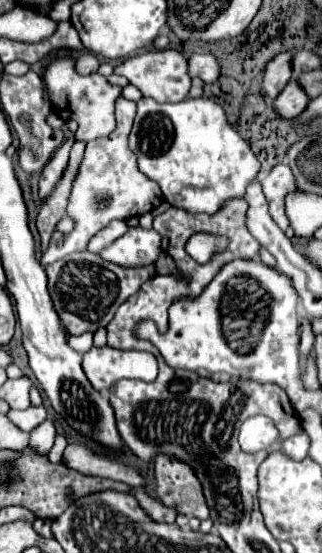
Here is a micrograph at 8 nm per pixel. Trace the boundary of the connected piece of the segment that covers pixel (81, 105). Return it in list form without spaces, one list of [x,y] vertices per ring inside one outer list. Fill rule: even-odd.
[[[70,57],[54,59],[44,73],[44,81],[46,81],[46,89],[50,93],[50,101],[56,113],[64,121],[74,119],[78,123],[78,131],[76,131],[78,141],[92,141],[114,131],[114,103],[120,97],[120,91],[122,91],[120,87],[110,85],[106,77],[98,73],[88,77],[78,75],[74,71],[74,61]]]

